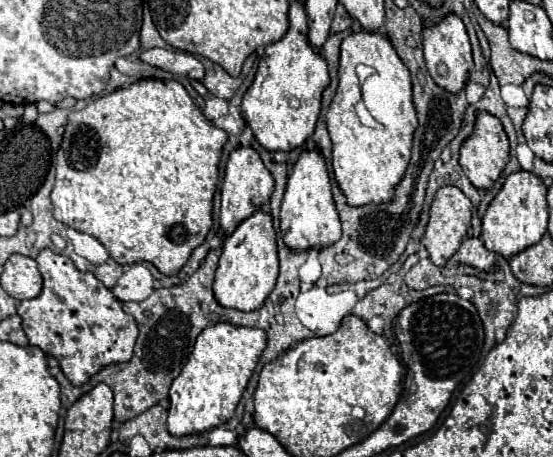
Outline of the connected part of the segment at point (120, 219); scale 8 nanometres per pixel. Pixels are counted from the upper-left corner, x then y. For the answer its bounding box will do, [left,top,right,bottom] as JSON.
[51,79,227,275]

